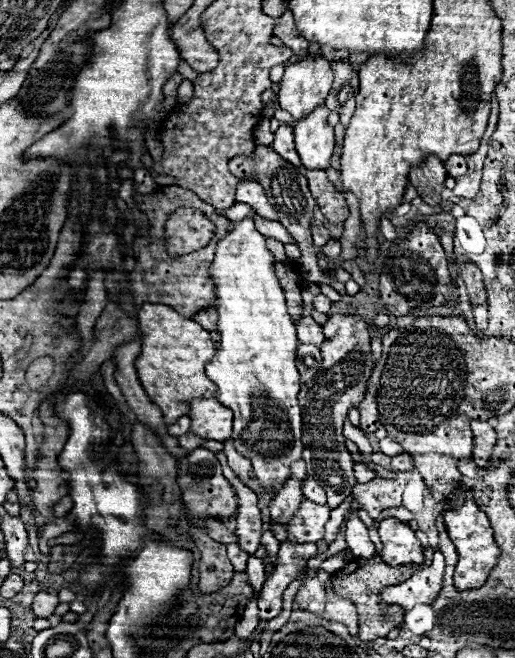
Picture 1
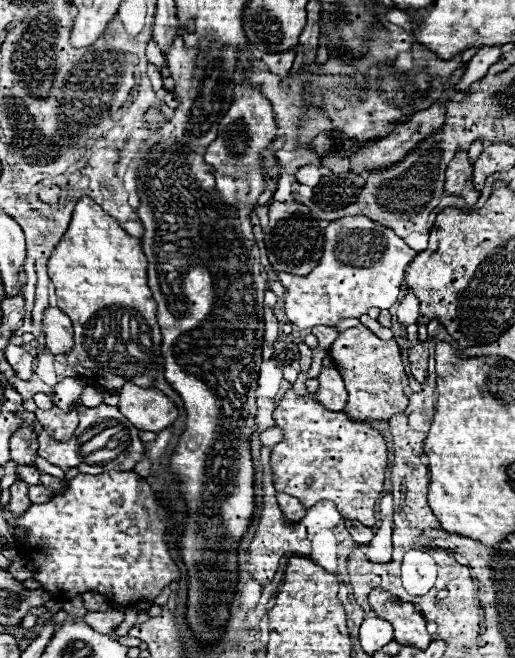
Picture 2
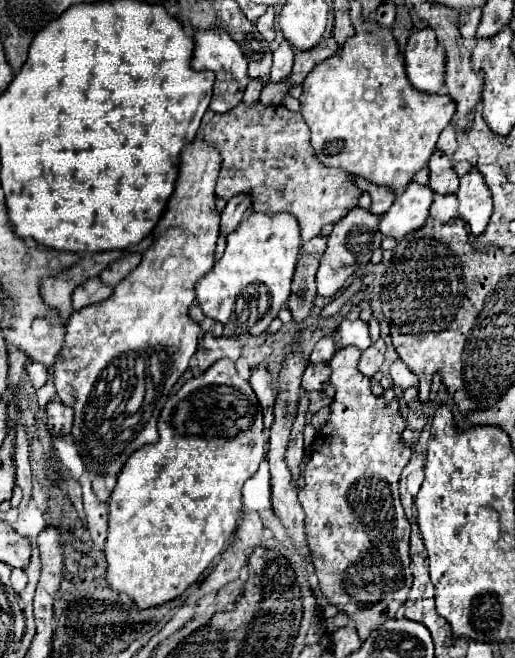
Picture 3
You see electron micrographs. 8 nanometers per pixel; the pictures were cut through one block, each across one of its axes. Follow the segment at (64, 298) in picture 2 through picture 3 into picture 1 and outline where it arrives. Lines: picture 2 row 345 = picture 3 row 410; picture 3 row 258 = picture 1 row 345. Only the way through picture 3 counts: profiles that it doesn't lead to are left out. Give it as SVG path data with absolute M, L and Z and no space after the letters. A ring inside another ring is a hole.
M146 302L138 310L138 326L142 332L142 352L136 358L138 378L150 400L162 410L166 424L188 414L188 400L214 398L218 388L206 378L204 366L216 354L216 348L210 334L198 322L180 316L164 304Z

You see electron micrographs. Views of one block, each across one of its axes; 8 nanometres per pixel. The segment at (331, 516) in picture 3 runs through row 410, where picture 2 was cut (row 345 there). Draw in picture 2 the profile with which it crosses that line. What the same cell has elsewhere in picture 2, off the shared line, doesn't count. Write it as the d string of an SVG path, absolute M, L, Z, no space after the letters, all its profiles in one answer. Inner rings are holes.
M348 328L338 334L330 346L334 368L342 374L348 390L348 402L344 412L356 422L364 420L390 420L404 412L408 406L408 376L400 358L396 340L380 340L368 328Z

